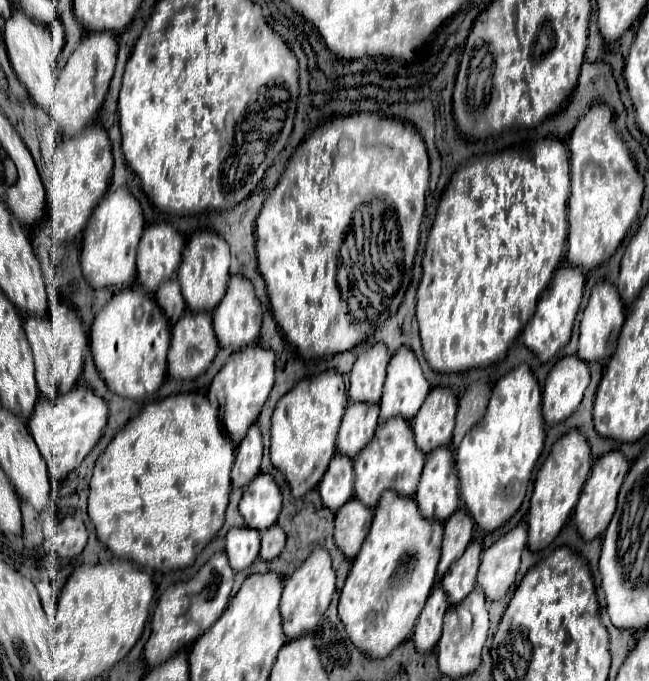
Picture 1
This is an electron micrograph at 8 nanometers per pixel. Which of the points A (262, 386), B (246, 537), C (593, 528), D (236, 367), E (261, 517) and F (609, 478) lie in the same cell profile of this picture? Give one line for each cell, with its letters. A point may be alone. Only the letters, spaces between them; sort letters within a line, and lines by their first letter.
A D
B
C F
E

